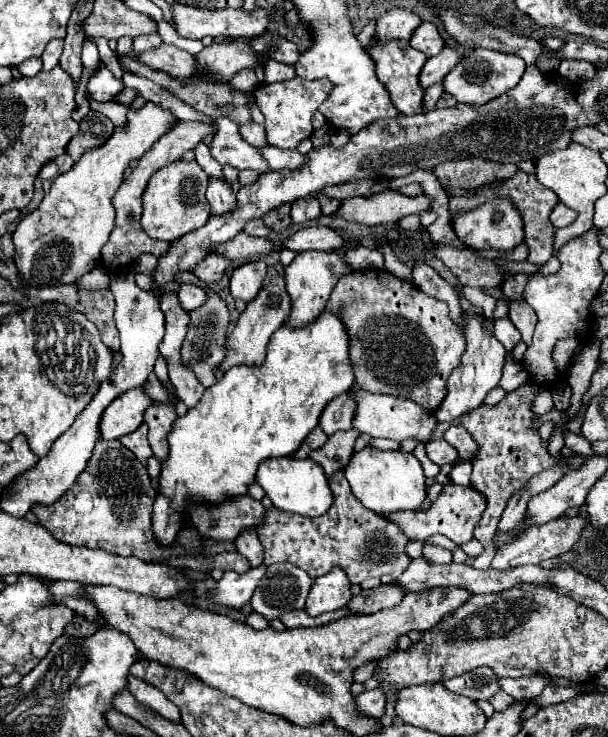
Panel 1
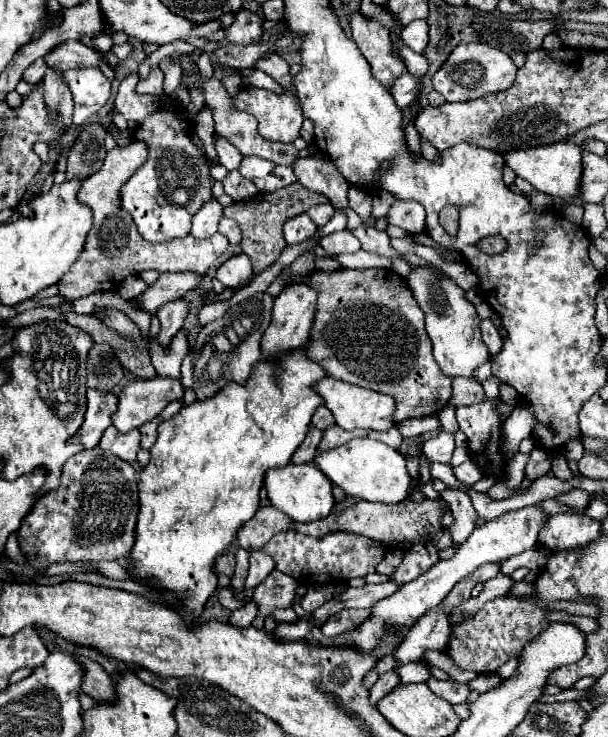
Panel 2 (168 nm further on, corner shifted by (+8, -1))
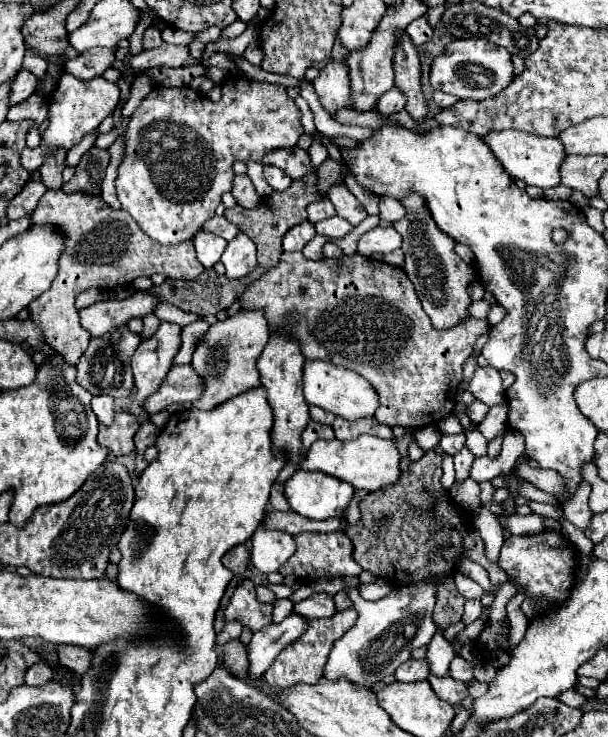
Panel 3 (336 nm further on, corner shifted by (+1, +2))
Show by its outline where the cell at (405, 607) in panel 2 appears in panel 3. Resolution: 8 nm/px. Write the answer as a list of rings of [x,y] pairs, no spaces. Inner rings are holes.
[[[421,581],[399,587],[379,601],[365,601],[357,589],[347,589],[359,613],[355,627],[351,627],[339,641],[335,641],[323,677],[331,681],[347,679],[359,687],[373,689],[387,675],[393,675],[399,665],[411,659],[411,651],[431,641],[437,627],[431,619],[435,607],[435,583]]]

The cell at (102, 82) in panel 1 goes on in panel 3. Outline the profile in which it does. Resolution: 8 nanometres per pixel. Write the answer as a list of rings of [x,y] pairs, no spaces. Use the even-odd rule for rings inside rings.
[[[63,73],[55,91],[51,93],[51,97],[47,97],[47,103],[49,103],[49,113],[47,113],[49,125],[41,137],[39,147],[35,147],[35,149],[25,147],[21,153],[21,165],[27,171],[39,169],[51,151],[57,151],[57,149],[69,151],[87,133],[97,129],[103,123],[103,119],[115,111],[115,107],[119,103],[119,87],[117,87],[117,83],[109,83],[103,77],[95,77],[91,81],[77,81],[73,75]]]

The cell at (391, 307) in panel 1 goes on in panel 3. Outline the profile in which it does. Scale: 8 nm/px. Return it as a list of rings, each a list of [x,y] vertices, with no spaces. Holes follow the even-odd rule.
[[[283,253],[275,269],[269,269],[263,277],[253,281],[243,295],[239,295],[239,303],[241,309],[263,311],[269,331],[285,329],[299,341],[301,353],[307,359],[331,361],[333,365],[341,365],[365,377],[379,393],[375,419],[391,427],[399,425],[407,429],[435,425],[453,413],[455,395],[463,381],[461,367],[473,353],[477,337],[489,331],[489,321],[475,317],[467,317],[467,321],[463,321],[463,325],[455,325],[455,329],[435,329],[403,269],[359,253],[319,261],[307,259],[303,253]]]

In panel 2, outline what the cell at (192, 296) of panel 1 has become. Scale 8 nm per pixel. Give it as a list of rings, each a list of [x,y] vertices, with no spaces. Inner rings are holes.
[[[186,298],[172,300],[172,304],[164,304],[164,308],[160,308],[160,312],[158,312],[158,318],[162,322],[162,328],[158,334],[160,344],[170,342],[170,338],[182,328],[188,312],[190,312],[190,302]]]

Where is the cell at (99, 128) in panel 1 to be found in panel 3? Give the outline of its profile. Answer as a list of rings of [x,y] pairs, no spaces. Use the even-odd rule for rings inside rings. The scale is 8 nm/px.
[[[85,153],[75,167],[75,175],[63,185],[65,193],[87,193],[101,195],[101,183],[105,177],[105,167],[109,163],[109,153]]]

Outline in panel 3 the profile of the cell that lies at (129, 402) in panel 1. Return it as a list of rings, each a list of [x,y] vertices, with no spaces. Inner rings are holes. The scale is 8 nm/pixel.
[[[191,365],[173,367],[157,393],[147,399],[147,413],[159,413],[173,403],[193,403],[203,395],[203,379],[195,373]]]

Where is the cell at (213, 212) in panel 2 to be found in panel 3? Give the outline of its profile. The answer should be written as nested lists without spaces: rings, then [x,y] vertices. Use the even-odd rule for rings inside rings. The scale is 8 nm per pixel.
[[[199,231],[195,235],[195,239],[193,239],[193,245],[195,245],[195,251],[197,251],[199,263],[203,263],[205,269],[213,269],[215,263],[219,263],[227,241],[223,237],[219,237],[219,235]]]

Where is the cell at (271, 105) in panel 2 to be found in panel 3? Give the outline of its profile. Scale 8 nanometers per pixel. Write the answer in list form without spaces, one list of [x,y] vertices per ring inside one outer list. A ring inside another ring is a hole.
[[[231,75],[221,85],[219,103],[209,103],[205,95],[191,87],[153,85],[125,127],[125,157],[119,163],[115,179],[117,199],[121,201],[121,207],[137,221],[141,231],[161,245],[191,241],[197,229],[215,215],[221,195],[231,191],[235,161],[261,161],[271,149],[295,147],[301,135],[301,111],[295,101],[287,97],[285,87],[281,85]]]

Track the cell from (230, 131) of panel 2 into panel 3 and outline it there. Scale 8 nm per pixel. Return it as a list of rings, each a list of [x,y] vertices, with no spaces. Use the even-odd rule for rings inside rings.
[[[299,147],[275,149],[275,151],[267,153],[267,157],[263,157],[263,165],[275,165],[275,167],[283,169],[291,179],[301,179],[301,177],[309,175],[313,169],[307,151],[303,151]]]

